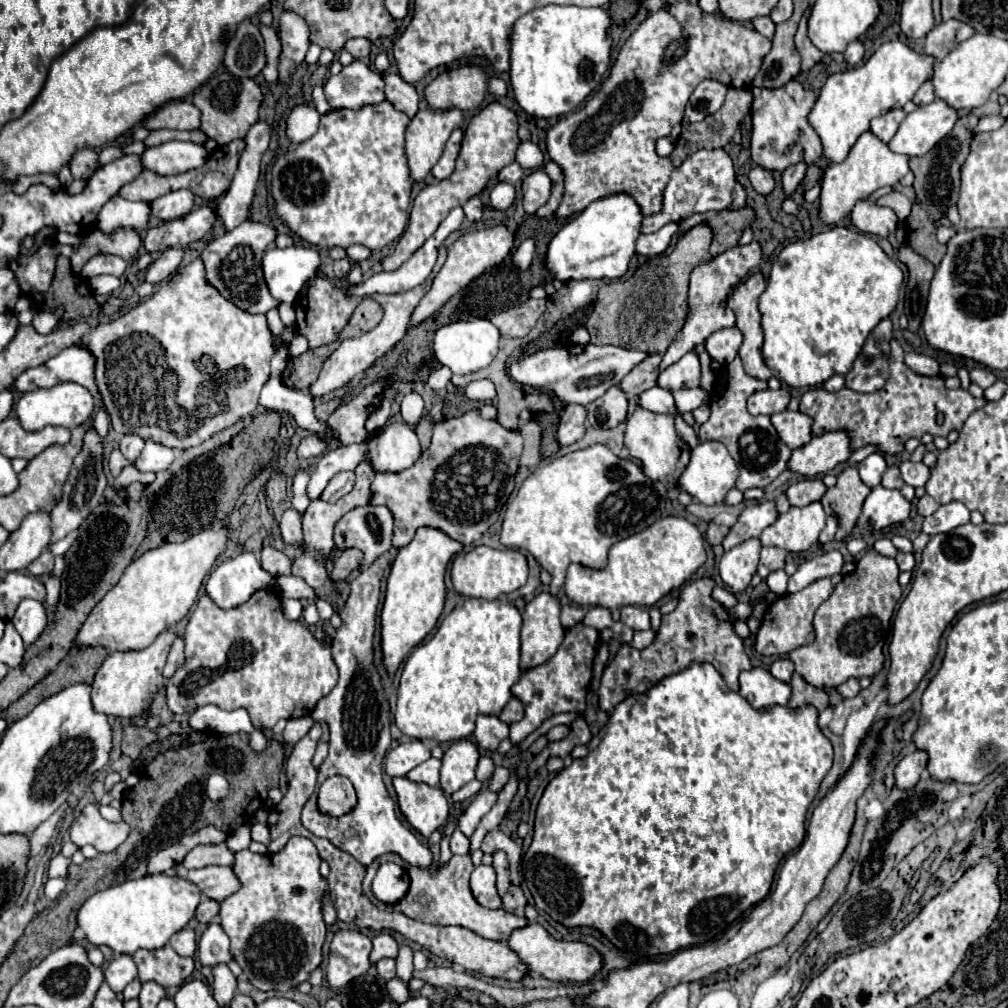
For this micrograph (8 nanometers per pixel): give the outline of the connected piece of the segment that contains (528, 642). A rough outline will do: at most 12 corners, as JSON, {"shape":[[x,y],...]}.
{"shape":[[560,597],[522,609],[522,669],[546,663],[564,639]]}

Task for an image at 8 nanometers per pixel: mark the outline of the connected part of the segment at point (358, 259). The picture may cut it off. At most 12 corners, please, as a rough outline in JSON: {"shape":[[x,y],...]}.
{"shape":[[364,245],[348,247],[348,257],[354,263],[362,263],[372,255]]}

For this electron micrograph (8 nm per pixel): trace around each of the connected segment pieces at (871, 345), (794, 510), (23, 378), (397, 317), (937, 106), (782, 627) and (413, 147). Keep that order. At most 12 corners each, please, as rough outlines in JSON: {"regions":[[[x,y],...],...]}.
{"regions":[[[892,321],[872,329],[846,387],[872,393],[888,379]],[[822,503],[790,507],[760,535],[764,547],[806,551],[826,527]],[[70,345],[24,371],[14,387],[24,393],[74,381],[100,397],[96,357]],[[372,295],[384,309],[372,331],[324,363],[312,395],[344,387],[406,335],[422,297]],[[934,99],[906,115],[888,147],[924,155],[952,131],[958,109]],[[818,579],[768,607],[756,635],[762,655],[810,643],[814,611],[830,597]],[[422,109],[406,129],[410,181],[440,159],[464,113]]]}

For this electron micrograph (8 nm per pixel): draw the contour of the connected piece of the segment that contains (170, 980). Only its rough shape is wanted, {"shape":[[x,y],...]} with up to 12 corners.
{"shape":[[170,945],[132,957],[142,983],[182,985],[194,969]]}

